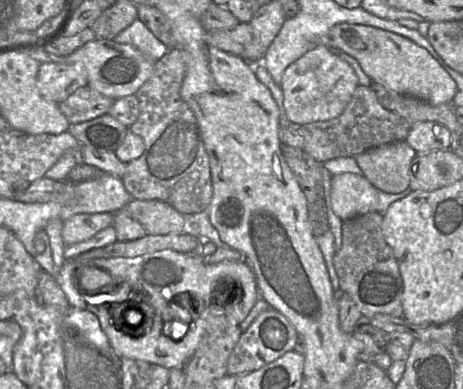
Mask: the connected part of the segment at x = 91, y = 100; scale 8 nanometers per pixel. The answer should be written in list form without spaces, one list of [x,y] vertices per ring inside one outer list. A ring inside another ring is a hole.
[[[86,85],[78,88],[58,106],[70,124],[78,124],[108,114],[114,101]]]

